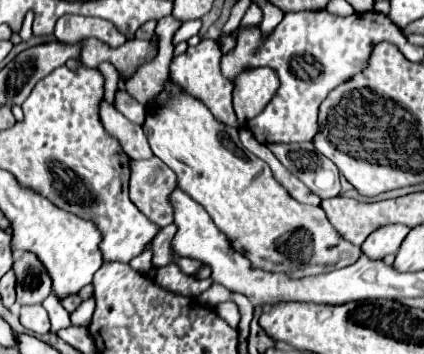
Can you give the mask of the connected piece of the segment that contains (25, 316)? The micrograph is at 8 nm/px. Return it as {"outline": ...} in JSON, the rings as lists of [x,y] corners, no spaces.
{"outline":[[[42,304],[22,306],[22,310],[20,310],[20,324],[24,328],[36,332],[36,334],[48,334],[48,330],[50,330],[48,314],[46,314]]]}

